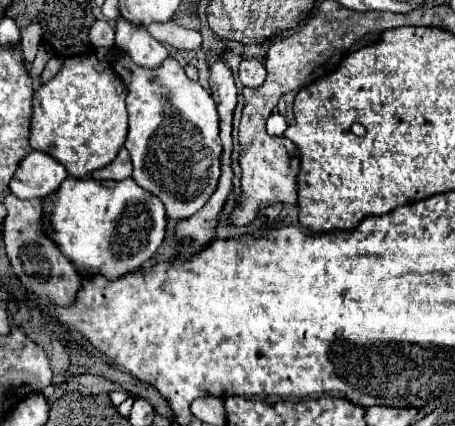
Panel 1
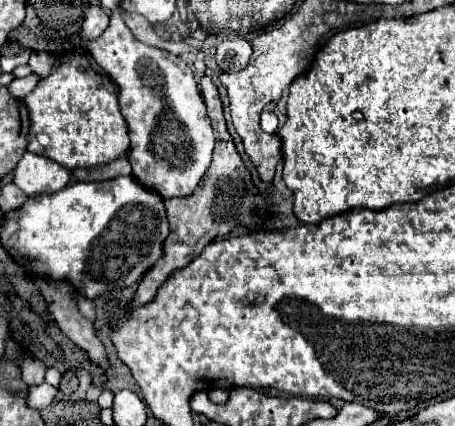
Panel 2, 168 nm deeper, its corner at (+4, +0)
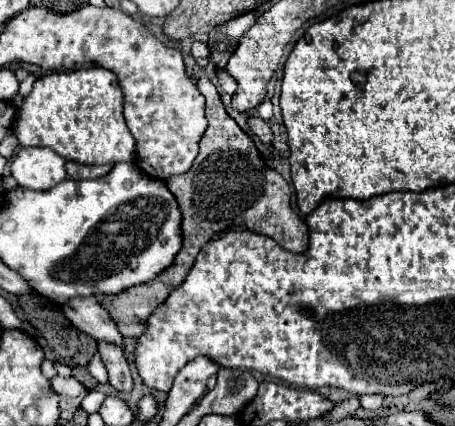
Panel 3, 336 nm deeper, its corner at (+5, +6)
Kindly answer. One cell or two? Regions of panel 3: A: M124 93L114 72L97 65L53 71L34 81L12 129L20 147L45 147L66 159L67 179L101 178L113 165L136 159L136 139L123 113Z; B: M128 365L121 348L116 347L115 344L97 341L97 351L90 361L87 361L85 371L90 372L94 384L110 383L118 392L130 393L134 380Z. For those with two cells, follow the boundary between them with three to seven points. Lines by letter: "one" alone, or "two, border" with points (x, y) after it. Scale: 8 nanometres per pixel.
A: two, border (67, 161), (71, 159), (84, 164), (110, 163), (112, 165)
B: two, border (97, 350), (107, 369), (109, 382)

